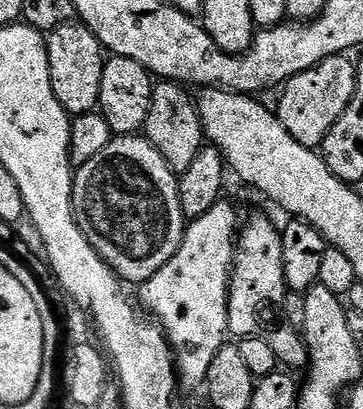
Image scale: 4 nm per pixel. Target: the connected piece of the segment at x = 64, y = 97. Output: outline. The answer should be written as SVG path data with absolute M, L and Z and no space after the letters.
M81 21L65 22L49 31L46 38L48 68L52 80L52 92L67 114L77 116L89 114L97 107L100 96L100 76L104 76L107 59L102 58L104 48L98 43L97 36Z

